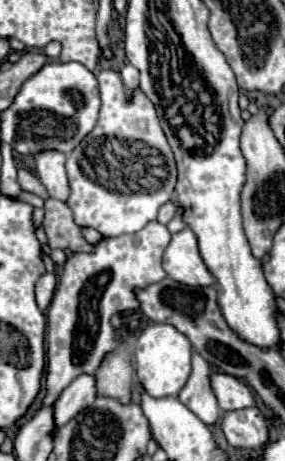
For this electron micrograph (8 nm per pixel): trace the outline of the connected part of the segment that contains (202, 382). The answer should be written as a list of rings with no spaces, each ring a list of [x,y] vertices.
[[[196,352],[192,354],[190,378],[188,378],[186,386],[180,390],[178,398],[208,426],[220,418],[220,406],[210,388],[210,366]]]

